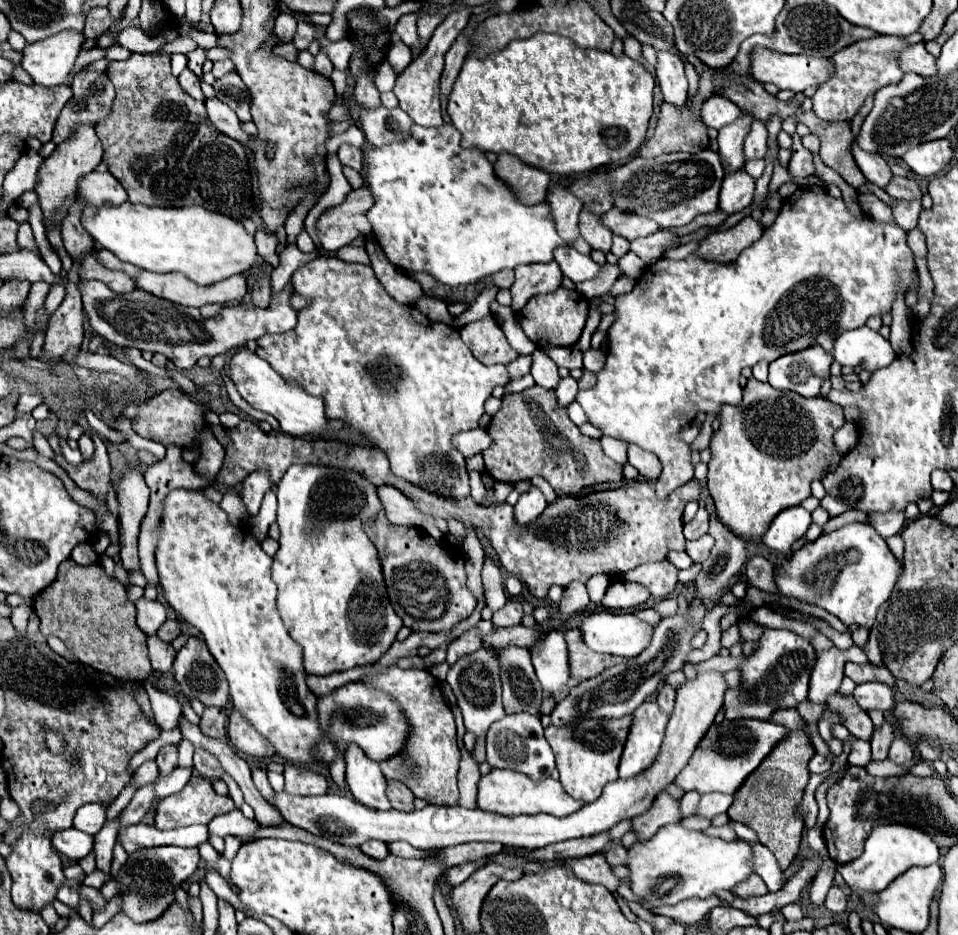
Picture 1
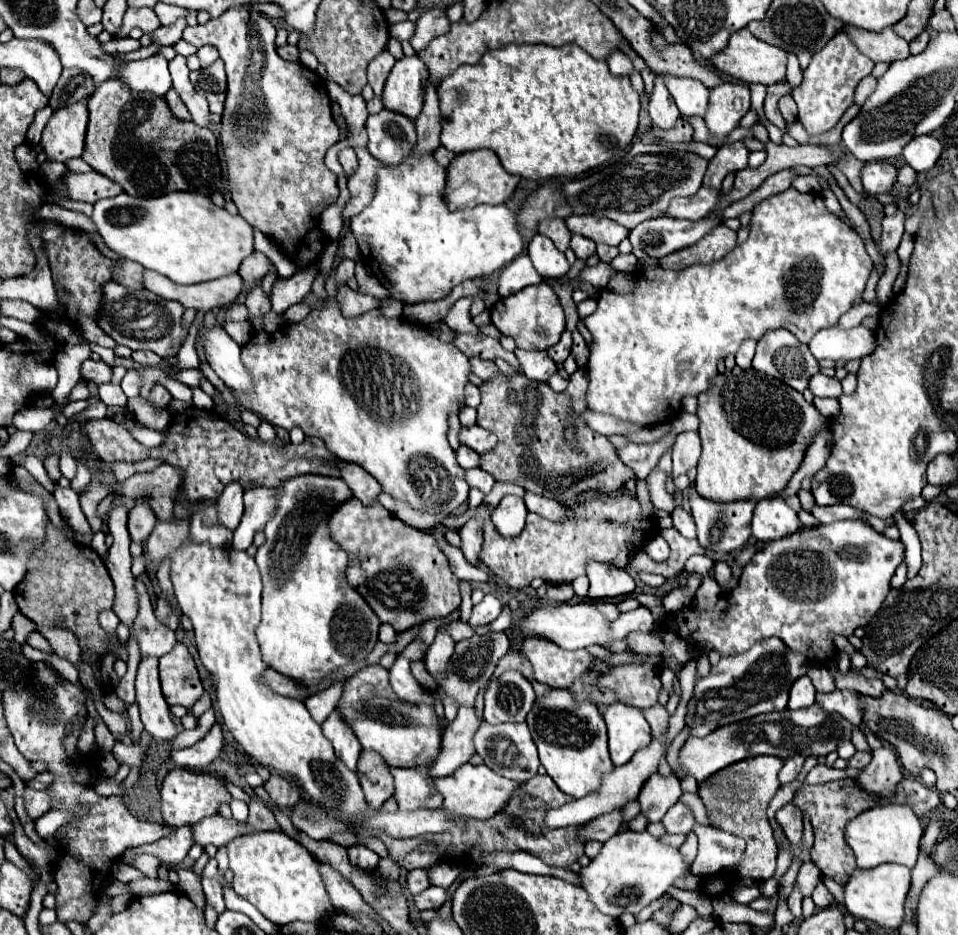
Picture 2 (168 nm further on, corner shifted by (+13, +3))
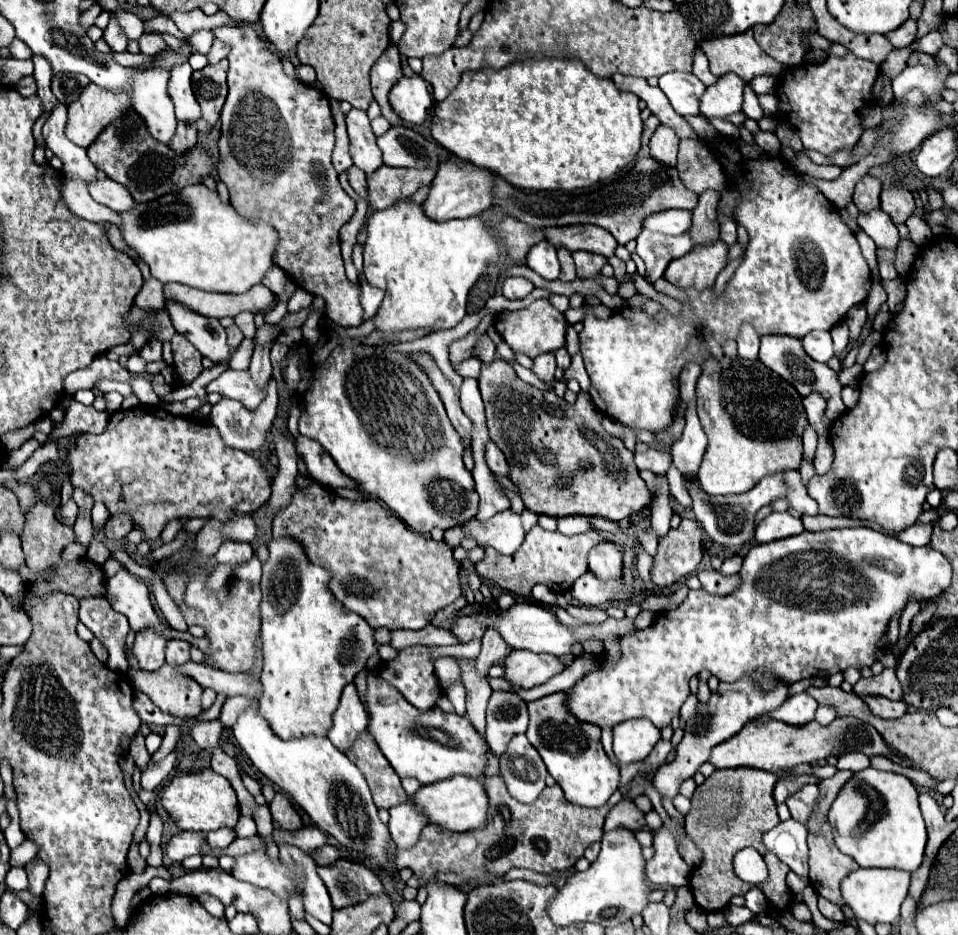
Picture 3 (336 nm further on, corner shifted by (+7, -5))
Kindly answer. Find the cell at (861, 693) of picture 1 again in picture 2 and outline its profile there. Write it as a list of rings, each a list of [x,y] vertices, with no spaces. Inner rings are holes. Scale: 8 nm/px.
[[[835,689],[826,694],[817,692],[815,703],[827,713],[840,713],[842,717],[846,717],[858,725],[862,723],[862,703],[858,699],[858,693],[854,693],[854,691]]]

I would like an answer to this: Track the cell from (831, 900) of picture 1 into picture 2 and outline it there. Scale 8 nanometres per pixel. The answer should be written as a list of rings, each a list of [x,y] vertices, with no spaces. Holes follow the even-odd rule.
[[[818,883],[818,885],[816,885],[816,889],[814,889],[814,893],[812,893],[812,899],[814,899],[814,903],[816,903],[818,909],[826,909],[826,907],[830,907],[830,903],[832,903],[832,895],[830,895],[830,891],[826,889],[824,883]]]

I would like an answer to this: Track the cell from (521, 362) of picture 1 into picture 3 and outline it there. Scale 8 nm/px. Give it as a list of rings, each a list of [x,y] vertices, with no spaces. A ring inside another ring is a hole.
[[[476,357],[466,359],[466,361],[462,361],[462,363],[456,367],[456,371],[458,371],[462,377],[472,377],[472,379],[478,379],[478,377],[480,377],[480,369],[482,369],[482,363],[480,363]]]

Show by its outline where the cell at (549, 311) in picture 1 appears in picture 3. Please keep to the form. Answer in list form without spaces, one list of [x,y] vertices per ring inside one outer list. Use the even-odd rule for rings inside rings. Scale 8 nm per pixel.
[[[536,299],[530,307],[518,309],[518,311],[502,311],[496,315],[494,327],[502,335],[502,339],[512,347],[514,353],[524,353],[530,359],[552,353],[560,347],[564,347],[564,333],[566,333],[566,319],[564,313],[560,313],[548,299]]]

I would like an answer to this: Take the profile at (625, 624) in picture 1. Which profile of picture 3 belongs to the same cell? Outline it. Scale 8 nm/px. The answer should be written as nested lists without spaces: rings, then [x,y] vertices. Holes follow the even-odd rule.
[[[516,603],[512,609],[498,611],[498,613],[488,609],[480,609],[476,613],[482,615],[482,621],[486,623],[486,627],[496,627],[504,637],[504,641],[514,649],[528,649],[532,653],[552,653],[552,655],[564,657],[572,653],[572,647],[576,643],[580,643],[578,637],[568,627],[564,627],[550,609],[534,603]]]

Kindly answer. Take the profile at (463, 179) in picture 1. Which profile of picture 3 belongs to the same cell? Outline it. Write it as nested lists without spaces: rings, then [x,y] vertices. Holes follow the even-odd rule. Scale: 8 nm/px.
[[[404,197],[384,211],[376,211],[366,221],[366,243],[364,243],[364,275],[370,285],[386,291],[384,301],[376,315],[376,329],[390,337],[394,331],[404,329],[450,329],[462,321],[468,307],[470,289],[486,273],[486,267],[496,263],[502,253],[502,241],[488,221],[480,217],[452,219],[436,223],[426,217],[424,207]]]

